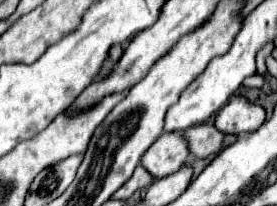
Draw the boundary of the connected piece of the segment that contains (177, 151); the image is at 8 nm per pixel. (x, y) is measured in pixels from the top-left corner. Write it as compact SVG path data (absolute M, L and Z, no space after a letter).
M169 132L161 134L159 140L153 142L153 146L141 158L141 166L145 166L155 180L159 180L177 172L185 164L187 156L189 150L183 136L179 132Z

